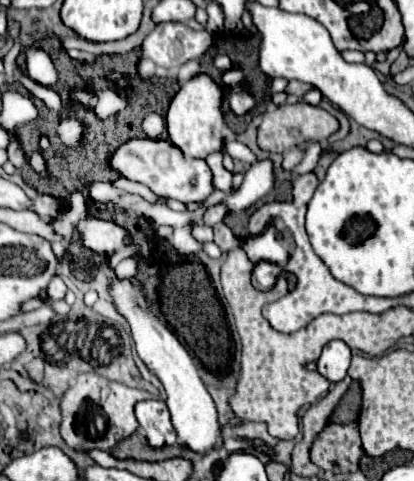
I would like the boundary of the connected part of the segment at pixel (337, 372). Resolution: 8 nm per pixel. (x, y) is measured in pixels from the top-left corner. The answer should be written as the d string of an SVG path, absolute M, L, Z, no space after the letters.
M332 340L324 346L318 358L318 372L330 382L340 382L350 366L350 348L342 340Z

